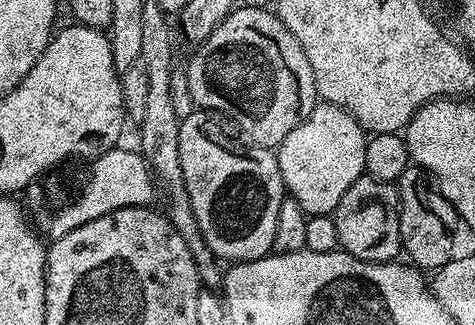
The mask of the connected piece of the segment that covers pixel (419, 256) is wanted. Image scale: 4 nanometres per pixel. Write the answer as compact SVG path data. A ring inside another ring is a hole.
M407 167L396 183L398 195L398 236L404 253L411 257L419 270L437 271L454 256L454 225L456 214L428 180L427 174L417 167Z

